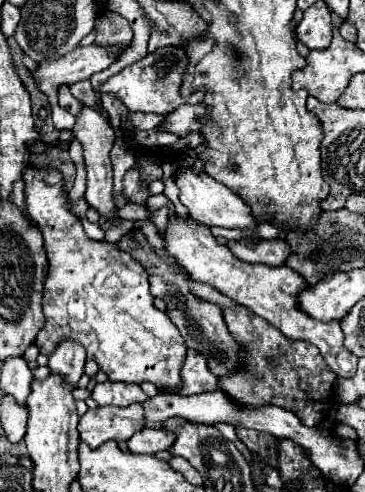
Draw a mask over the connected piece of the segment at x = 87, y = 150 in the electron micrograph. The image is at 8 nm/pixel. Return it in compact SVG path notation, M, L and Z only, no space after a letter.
M85 104L75 118L77 118L77 122L75 122L73 134L83 146L83 160L85 160L85 172L87 172L85 198L103 218L107 218L109 224L117 226L123 220L117 216L117 206L113 202L113 170L111 170L111 160L109 160L109 152L115 144L115 130L99 112L95 112L93 108L89 108Z

